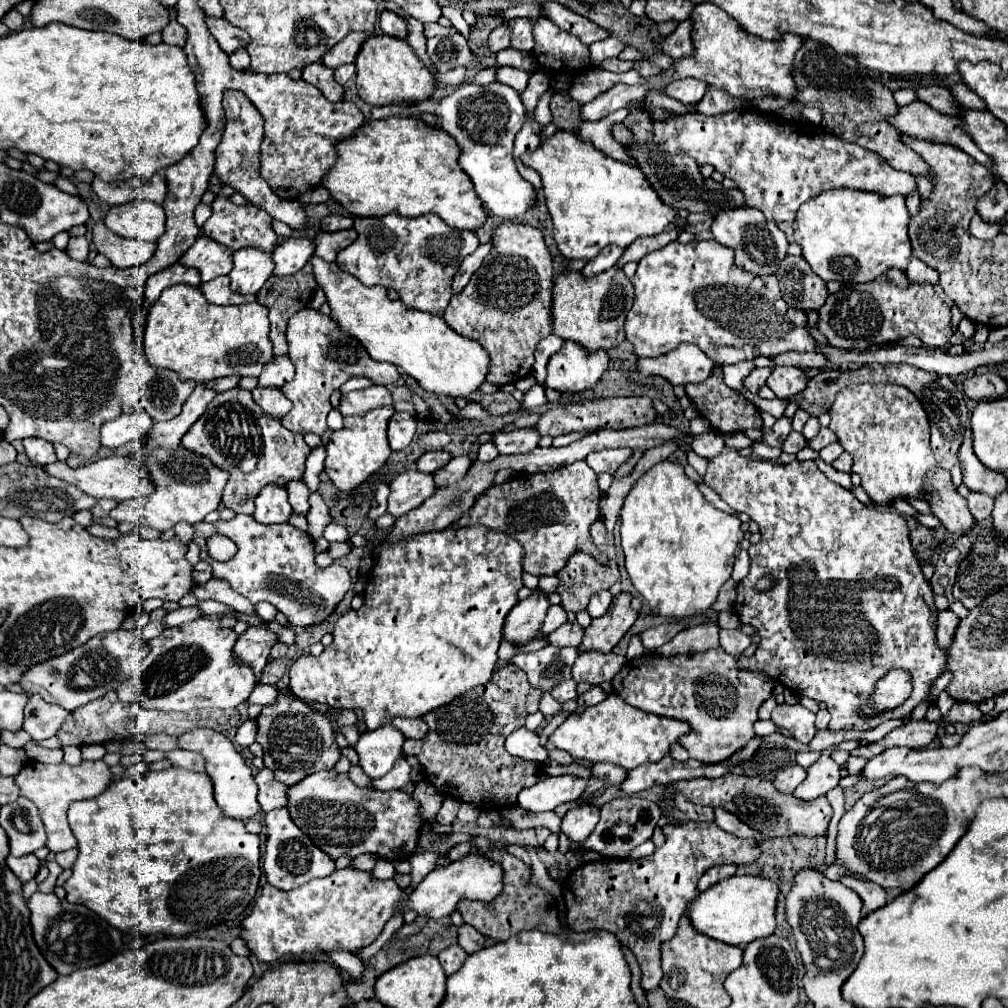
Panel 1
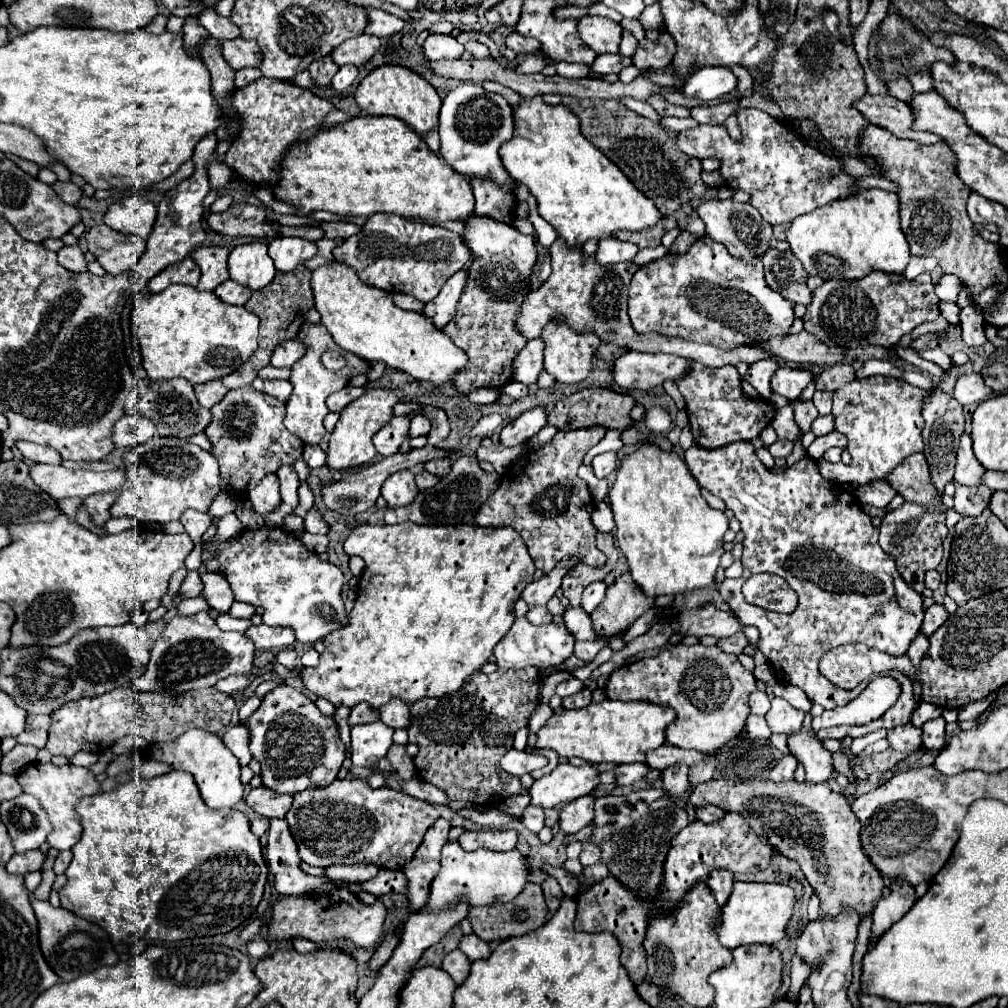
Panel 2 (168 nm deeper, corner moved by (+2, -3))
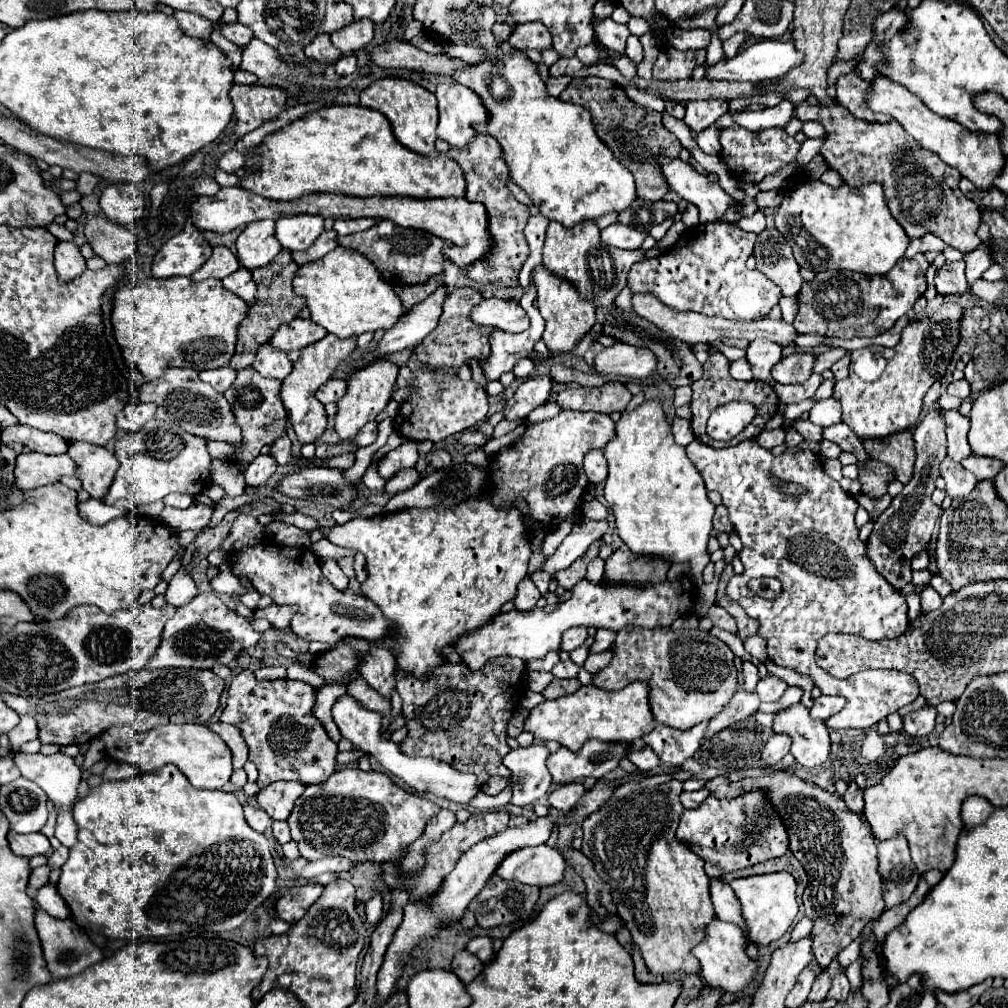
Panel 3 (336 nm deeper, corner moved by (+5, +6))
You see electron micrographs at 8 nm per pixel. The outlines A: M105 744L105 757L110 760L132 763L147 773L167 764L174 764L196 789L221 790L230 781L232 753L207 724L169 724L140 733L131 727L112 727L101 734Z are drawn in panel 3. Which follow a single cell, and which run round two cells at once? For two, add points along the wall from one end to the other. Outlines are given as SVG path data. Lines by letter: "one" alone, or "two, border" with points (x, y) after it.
A: one

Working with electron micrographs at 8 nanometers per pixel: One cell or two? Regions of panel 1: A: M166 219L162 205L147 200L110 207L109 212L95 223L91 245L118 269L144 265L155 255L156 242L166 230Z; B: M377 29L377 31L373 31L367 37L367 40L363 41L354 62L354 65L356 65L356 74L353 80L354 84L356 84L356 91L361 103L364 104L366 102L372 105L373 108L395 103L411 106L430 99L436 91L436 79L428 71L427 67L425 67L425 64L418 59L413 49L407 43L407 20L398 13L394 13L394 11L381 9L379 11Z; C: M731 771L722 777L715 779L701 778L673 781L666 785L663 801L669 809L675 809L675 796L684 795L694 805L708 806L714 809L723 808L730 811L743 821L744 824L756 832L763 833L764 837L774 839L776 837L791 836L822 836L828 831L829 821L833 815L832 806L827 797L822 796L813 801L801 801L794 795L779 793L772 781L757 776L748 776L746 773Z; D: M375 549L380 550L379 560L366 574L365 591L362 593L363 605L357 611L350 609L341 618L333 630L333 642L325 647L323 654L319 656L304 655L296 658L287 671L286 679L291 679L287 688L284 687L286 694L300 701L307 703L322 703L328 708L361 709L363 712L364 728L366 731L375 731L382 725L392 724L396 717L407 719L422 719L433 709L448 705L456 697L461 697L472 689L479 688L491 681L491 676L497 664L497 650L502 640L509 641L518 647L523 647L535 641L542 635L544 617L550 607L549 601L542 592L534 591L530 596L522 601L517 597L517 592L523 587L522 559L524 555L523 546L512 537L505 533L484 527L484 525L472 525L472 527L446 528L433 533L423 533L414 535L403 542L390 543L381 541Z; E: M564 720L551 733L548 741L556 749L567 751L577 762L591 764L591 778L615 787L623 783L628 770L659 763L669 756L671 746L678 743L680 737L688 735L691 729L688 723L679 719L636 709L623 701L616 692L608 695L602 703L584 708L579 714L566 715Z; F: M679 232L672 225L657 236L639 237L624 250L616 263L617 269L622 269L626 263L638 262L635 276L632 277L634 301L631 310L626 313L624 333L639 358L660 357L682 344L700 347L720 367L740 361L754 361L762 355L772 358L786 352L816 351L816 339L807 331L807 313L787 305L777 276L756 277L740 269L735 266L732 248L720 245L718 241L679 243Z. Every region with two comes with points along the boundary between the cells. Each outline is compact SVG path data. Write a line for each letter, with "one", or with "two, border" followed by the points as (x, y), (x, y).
A: two, border (103, 217), (104, 224), (119, 236), (155, 242)
B: two, border (377, 30), (391, 36), (405, 40)
C: one
D: two, border (520, 600), (506, 615), (501, 630), (502, 639)
E: two, border (591, 764), (595, 762), (610, 762), (618, 764), (627, 770)
F: two, border (676, 240), (672, 240), (657, 250), (647, 253), (639, 262)

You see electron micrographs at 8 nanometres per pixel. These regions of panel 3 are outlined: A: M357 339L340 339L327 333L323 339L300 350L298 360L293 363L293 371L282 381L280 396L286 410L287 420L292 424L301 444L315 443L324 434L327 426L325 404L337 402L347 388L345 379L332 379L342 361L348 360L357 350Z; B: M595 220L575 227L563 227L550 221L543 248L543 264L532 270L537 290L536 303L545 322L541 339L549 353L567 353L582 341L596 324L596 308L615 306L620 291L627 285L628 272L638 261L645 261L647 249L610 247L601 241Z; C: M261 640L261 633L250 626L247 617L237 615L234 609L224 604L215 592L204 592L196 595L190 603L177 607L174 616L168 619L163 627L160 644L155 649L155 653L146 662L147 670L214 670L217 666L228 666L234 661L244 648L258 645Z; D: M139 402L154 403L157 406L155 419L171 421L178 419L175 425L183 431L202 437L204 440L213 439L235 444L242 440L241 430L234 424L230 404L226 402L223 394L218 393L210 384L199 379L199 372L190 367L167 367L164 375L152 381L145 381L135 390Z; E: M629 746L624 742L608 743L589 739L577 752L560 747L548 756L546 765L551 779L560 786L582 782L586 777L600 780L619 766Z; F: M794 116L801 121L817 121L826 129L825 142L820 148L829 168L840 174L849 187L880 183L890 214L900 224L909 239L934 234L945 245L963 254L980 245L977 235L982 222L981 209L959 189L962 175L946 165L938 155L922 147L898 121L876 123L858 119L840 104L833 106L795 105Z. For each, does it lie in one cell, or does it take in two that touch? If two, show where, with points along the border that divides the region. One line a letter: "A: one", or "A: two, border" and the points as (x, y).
A: two, border (331, 380), (327, 381), (315, 392), (315, 396), (324, 404)
B: two, border (543, 263), (552, 274), (568, 281), (585, 299), (597, 307)
C: one
D: one
E: one
F: one

